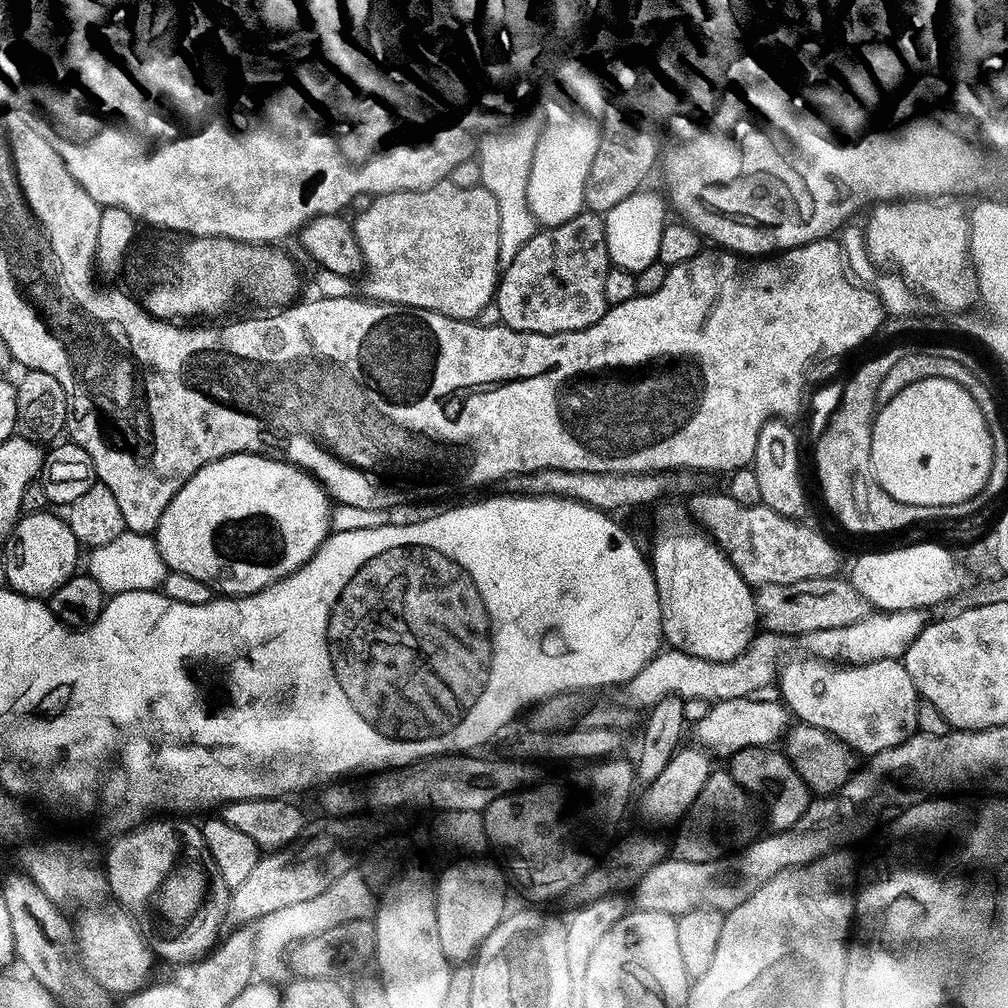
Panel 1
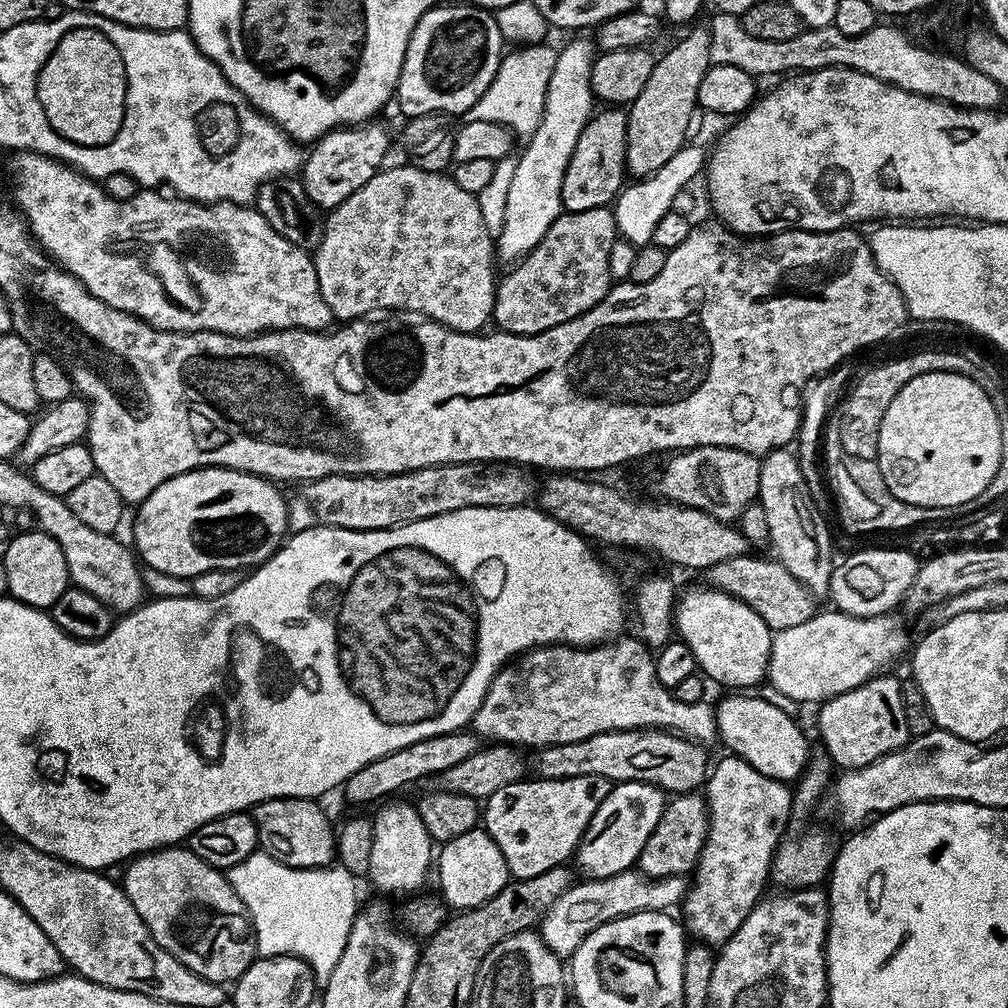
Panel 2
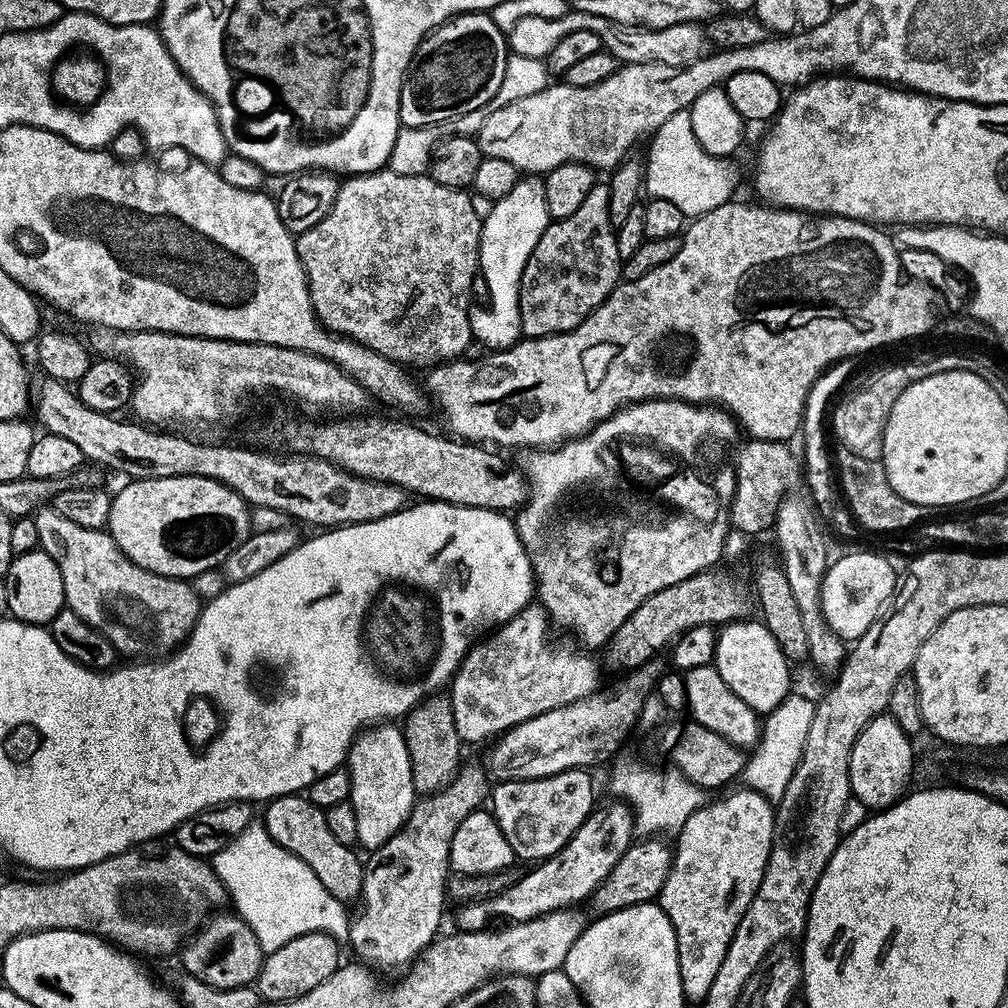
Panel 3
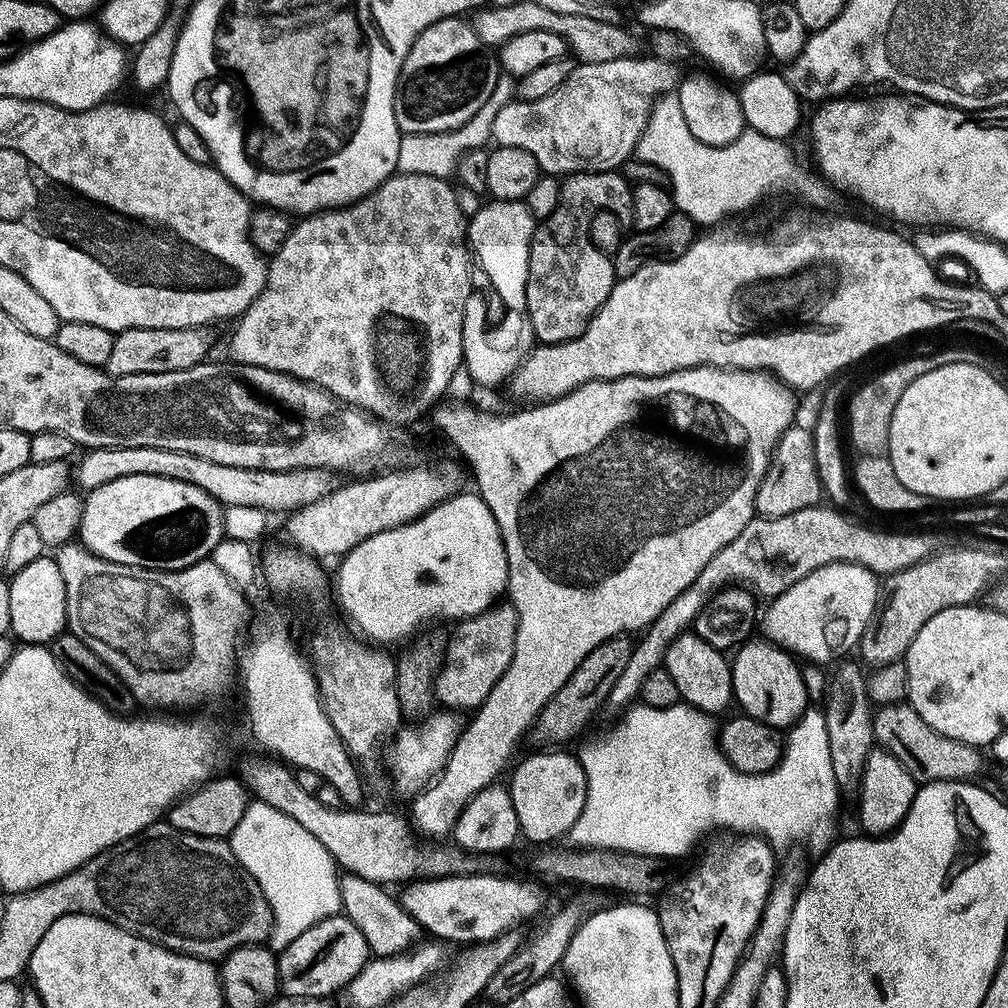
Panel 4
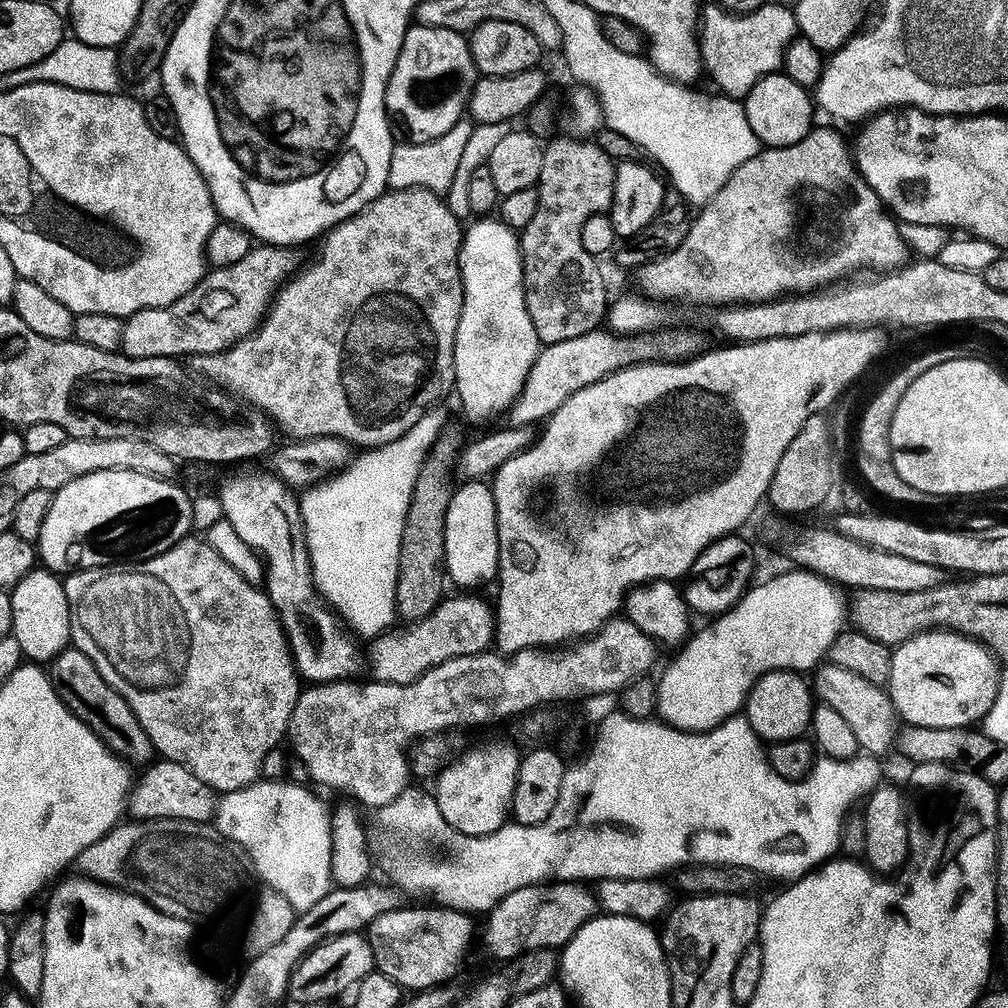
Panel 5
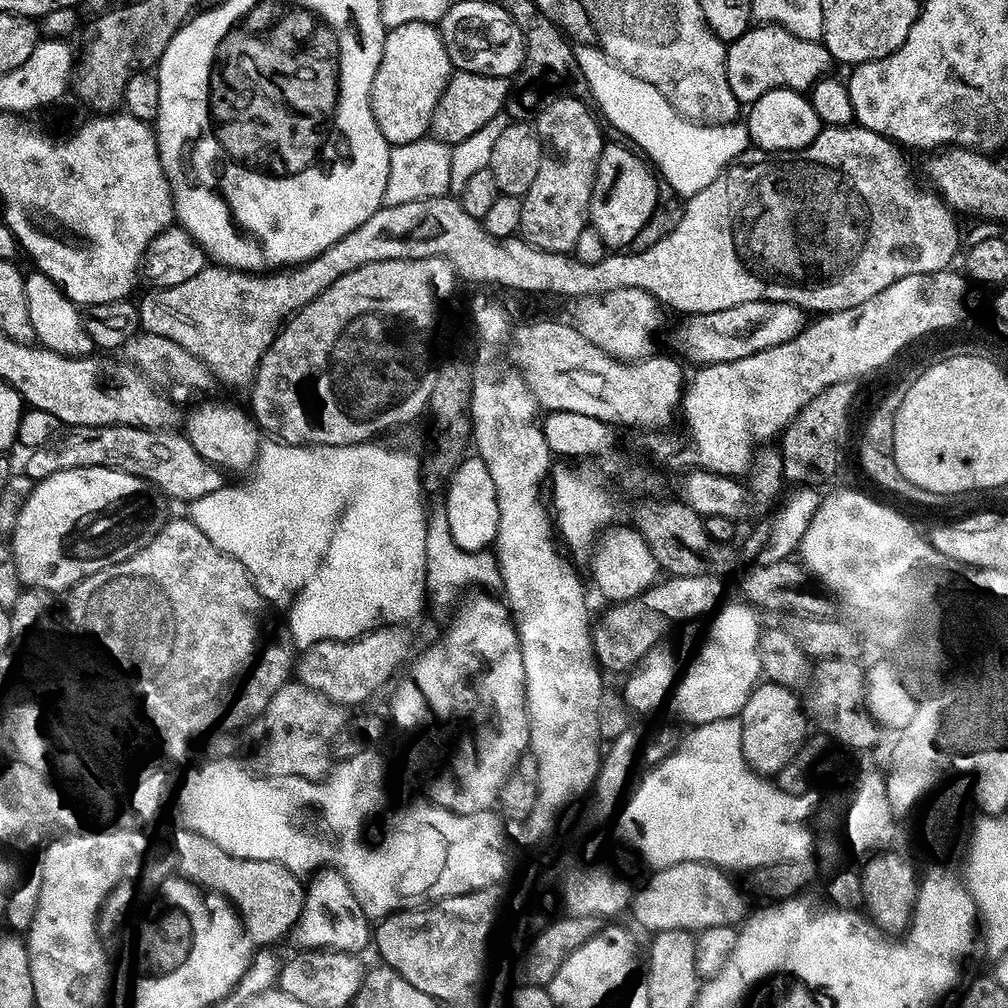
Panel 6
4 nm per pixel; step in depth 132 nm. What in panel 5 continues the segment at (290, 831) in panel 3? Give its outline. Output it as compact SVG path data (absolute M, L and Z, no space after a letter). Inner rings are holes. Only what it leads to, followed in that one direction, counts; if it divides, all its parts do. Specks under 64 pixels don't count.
M447 906L408 907L378 914L378 918L368 925L366 935L372 947L375 971L385 972L404 990L437 988L439 984L455 981L456 975L464 968L464 959L472 944L473 917L467 911Z

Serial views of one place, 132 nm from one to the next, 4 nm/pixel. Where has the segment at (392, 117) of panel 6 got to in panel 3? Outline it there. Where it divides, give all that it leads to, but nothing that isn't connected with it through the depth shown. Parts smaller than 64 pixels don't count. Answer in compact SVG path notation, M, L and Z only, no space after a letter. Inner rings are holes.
M463 12L440 24L424 37L408 63L404 84L400 87L401 125L430 128L470 110L488 108L494 94L498 94L498 86L502 86L509 55L506 34L494 26L488 12Z

